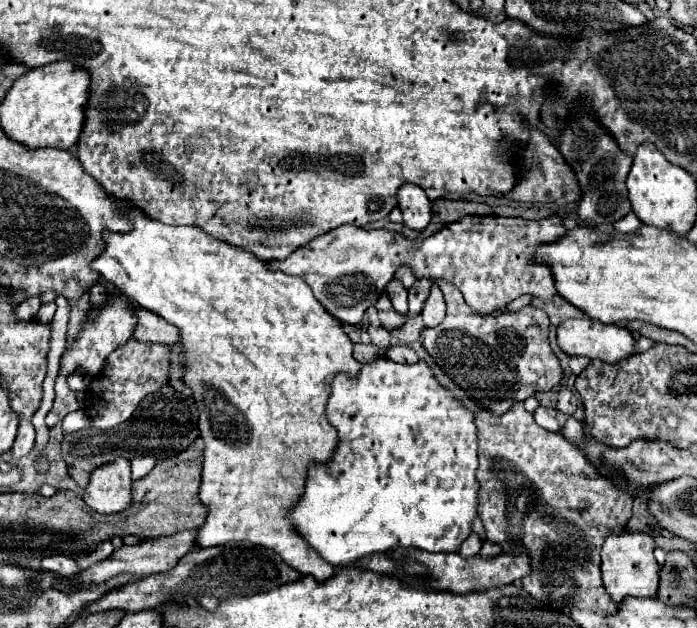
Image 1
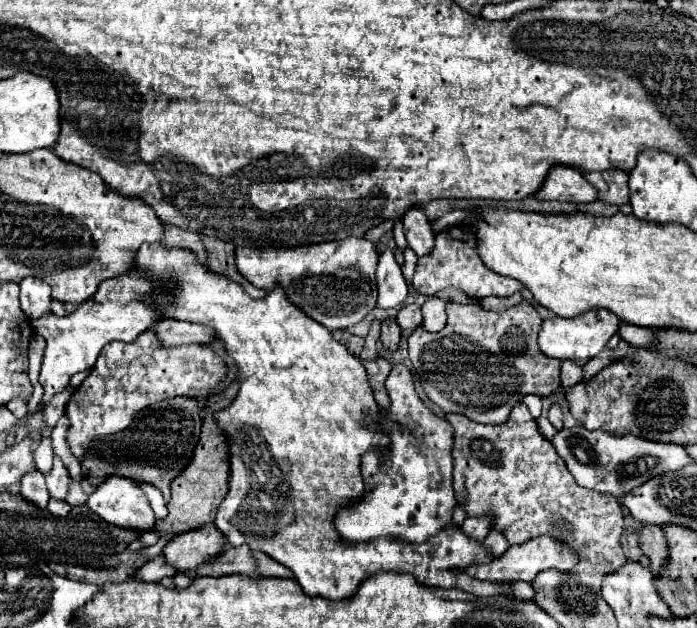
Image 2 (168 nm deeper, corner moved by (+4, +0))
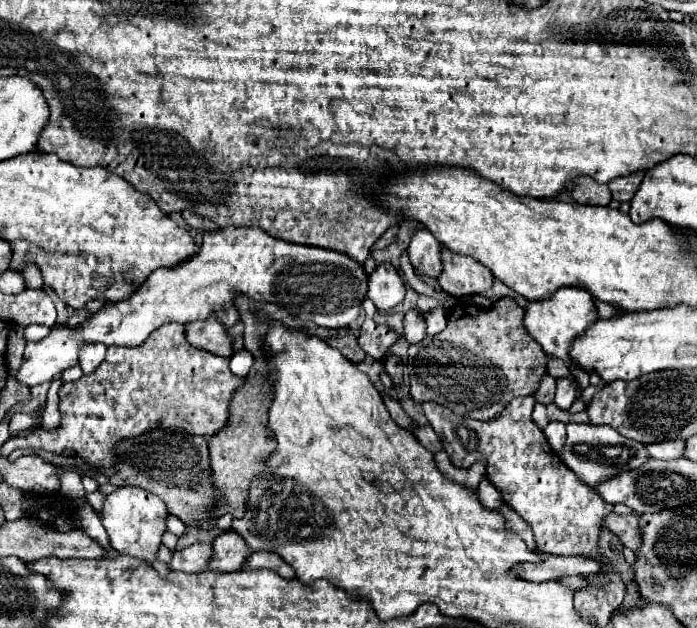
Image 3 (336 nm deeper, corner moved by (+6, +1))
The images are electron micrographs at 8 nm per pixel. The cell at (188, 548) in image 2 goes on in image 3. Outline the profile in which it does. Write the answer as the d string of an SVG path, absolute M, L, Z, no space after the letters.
M222 532L212 540L212 558L208 562L208 568L218 572L242 570L242 564L248 554L250 548L236 532Z

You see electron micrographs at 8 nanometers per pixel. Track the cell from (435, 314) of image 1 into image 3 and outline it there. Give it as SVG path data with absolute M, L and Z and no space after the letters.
M436 308L436 310L426 312L424 316L426 316L426 324L428 324L428 334L430 336L434 336L434 334L438 334L438 332L442 332L446 328L446 322L448 322L446 310Z

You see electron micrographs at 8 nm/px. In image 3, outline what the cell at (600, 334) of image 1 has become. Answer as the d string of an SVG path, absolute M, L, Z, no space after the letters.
M574 288L558 290L558 294L554 294L554 298L550 298L548 302L530 302L526 308L526 314L524 314L524 326L526 326L528 334L542 346L544 352L548 352L554 358L564 360L570 374L576 378L576 382L582 388L588 386L588 372L574 366L576 362L570 358L570 346L578 336L582 336L598 320L600 320L600 316L596 312L594 298L590 298L590 294L586 294L586 290L574 290Z

